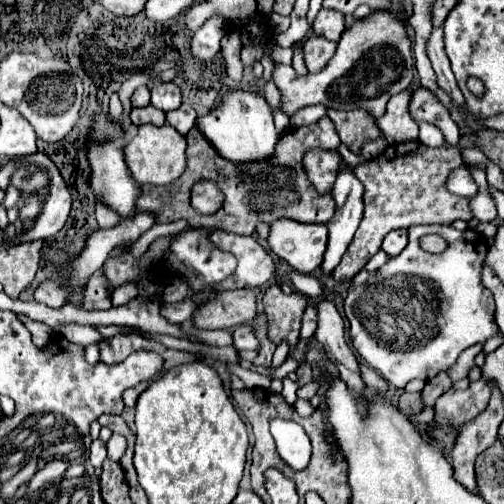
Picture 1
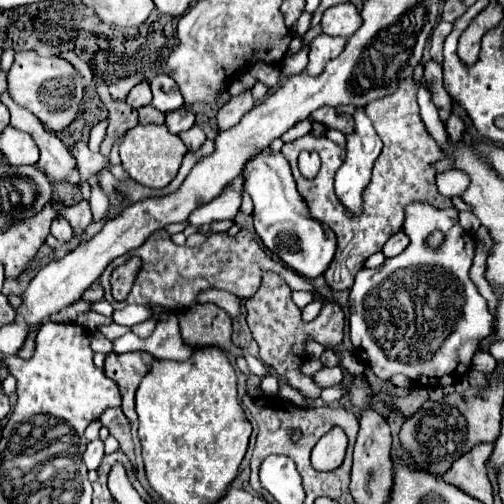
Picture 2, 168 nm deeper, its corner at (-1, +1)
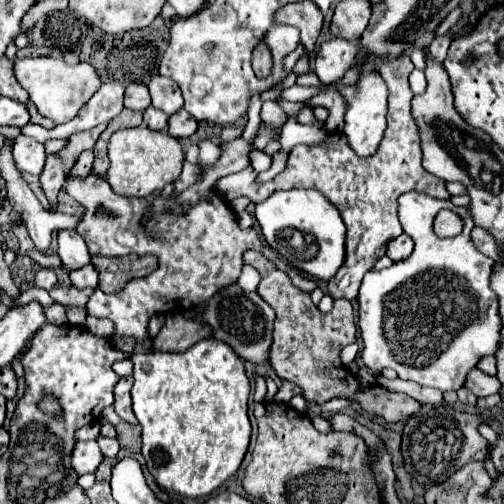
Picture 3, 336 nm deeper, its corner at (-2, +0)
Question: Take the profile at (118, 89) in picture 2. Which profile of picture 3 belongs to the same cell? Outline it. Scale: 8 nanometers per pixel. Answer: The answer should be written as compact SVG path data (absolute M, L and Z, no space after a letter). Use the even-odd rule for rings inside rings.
M102 83L102 87L94 93L94 97L84 105L84 109L68 123L56 125L54 129L44 129L34 123L26 123L20 131L26 137L34 137L36 141L50 141L50 139L66 139L70 133L92 129L98 123L112 121L122 109L124 99L124 87L120 83Z

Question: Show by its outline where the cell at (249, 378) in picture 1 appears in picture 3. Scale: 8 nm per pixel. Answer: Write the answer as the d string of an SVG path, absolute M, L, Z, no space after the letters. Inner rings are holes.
M244 263L242 275L240 275L240 279L238 279L238 285L242 285L242 289L254 291L254 289L258 287L258 283L260 283L260 273L258 273L256 269L250 269L250 265Z

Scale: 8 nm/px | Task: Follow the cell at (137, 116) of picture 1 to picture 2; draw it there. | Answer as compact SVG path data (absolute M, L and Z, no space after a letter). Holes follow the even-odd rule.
M143 106L137 112L139 112L139 124L163 124L165 120L165 114L153 106Z

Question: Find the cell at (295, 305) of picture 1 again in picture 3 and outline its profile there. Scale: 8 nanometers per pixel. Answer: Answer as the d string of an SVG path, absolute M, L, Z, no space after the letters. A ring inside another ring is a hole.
M246 251L244 263L256 267L262 275L262 281L258 285L258 293L262 299L276 311L274 321L274 343L270 353L270 365L276 371L280 379L292 381L302 389L302 397L308 403L326 403L334 397L344 397L348 401L358 403L364 411L382 417L386 423L398 423L414 415L422 405L396 391L382 389L380 385L370 385L368 389L362 389L356 377L350 373L350 369L340 361L340 351L356 341L356 325L352 321L352 305L346 299L334 301L332 311L322 313L310 299L308 293L294 287L290 277L276 269L272 261L268 261L258 251Z

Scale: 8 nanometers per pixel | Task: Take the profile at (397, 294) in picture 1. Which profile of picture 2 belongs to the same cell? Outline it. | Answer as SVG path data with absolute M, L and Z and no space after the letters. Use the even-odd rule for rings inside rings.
M409 204L405 210L405 234L409 236L409 246L395 258L387 258L383 266L375 270L361 270L355 276L355 284L349 292L349 324L351 324L351 342L357 356L369 364L381 380L391 380L395 374L405 374L409 380L425 378L441 378L441 376L463 376L471 358L477 352L479 342L491 334L493 318L487 310L487 300L479 294L475 284L469 280L469 268L473 264L477 240L471 232L465 232L459 226L457 210L439 210L429 204ZM441 230L445 234L445 242L439 250L431 250L425 246L425 238L433 232Z

